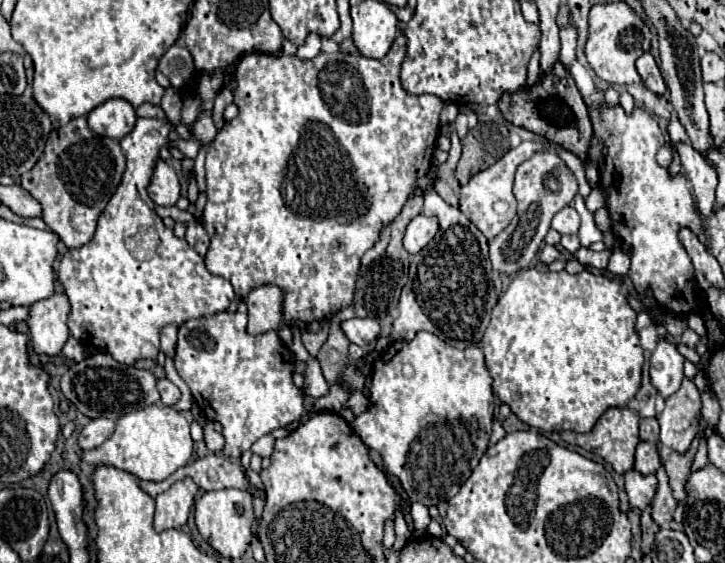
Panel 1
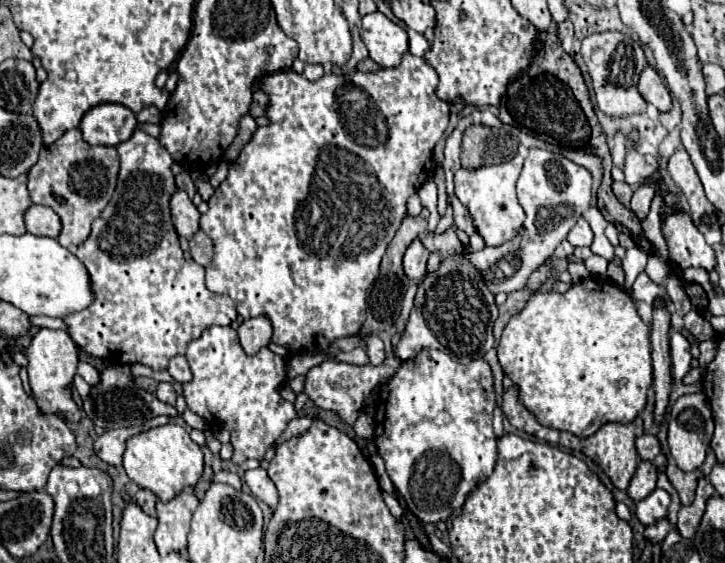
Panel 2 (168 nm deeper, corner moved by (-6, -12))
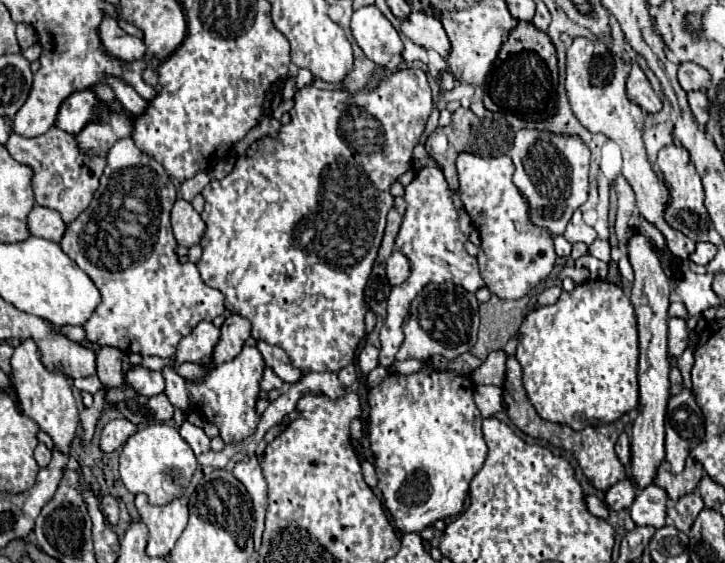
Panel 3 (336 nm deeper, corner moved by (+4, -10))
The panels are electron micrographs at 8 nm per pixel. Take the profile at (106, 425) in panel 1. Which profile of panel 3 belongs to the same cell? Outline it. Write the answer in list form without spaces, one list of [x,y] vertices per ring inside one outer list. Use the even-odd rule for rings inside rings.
[[[125,418],[121,420],[113,420],[109,422],[103,430],[101,430],[101,438],[99,438],[99,448],[101,452],[109,454],[115,452],[119,446],[125,444],[125,440],[137,432],[137,426]]]

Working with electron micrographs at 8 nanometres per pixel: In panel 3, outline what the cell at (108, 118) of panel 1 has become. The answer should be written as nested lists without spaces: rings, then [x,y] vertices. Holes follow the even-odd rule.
[[[91,90],[71,94],[59,108],[57,126],[69,134],[79,134],[89,122],[99,118],[99,104],[101,100]]]

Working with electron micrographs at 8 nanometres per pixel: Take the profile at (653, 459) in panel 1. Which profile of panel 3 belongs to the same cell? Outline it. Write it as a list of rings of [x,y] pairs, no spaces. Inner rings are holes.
[[[625,478],[621,482],[617,482],[615,486],[611,486],[607,492],[605,492],[605,502],[609,508],[613,510],[623,510],[623,508],[629,508],[635,500],[635,484],[631,478]]]

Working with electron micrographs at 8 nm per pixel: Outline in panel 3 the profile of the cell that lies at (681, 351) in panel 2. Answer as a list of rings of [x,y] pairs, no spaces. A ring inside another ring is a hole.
[[[669,318],[669,354],[681,356],[687,348],[687,324],[681,318]]]

